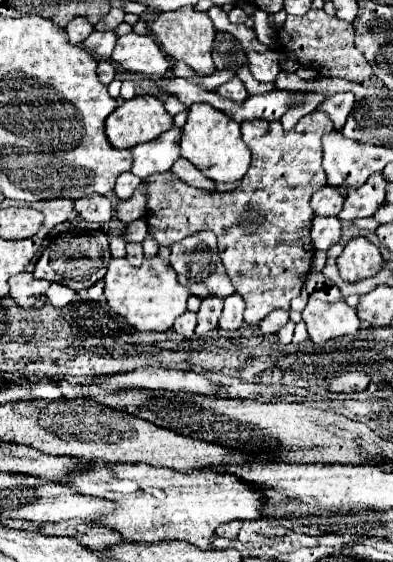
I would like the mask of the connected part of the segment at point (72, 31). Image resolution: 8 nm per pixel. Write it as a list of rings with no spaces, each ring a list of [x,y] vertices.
[[[76,17],[72,23],[68,23],[68,25],[64,27],[64,31],[66,31],[68,41],[70,41],[72,45],[80,45],[80,43],[94,31],[94,25],[92,25],[88,19],[84,19],[84,17]]]

